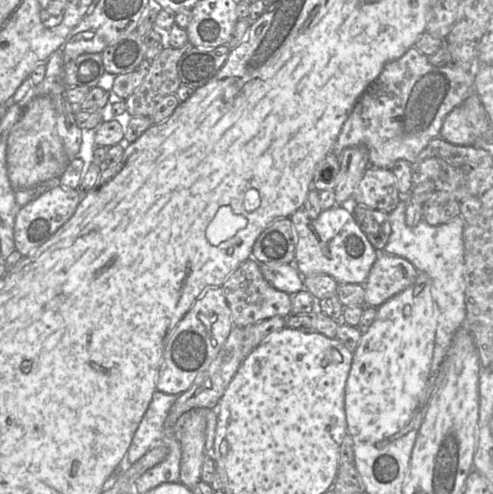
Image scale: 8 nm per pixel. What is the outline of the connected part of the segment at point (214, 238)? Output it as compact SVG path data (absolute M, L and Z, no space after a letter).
M228 205L221 206L206 229L206 238L214 246L233 237L247 225L243 215L236 214Z

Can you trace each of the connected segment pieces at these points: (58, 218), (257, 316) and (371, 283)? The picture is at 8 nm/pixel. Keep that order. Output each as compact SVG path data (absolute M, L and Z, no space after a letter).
M55 183L38 198L21 207L16 216L14 241L16 250L23 256L30 254L63 226L74 214L82 200L83 192L62 187Z
M252 257L231 273L221 287L231 310L234 326L246 327L274 316L288 317L292 312L292 296L273 287L264 278L259 264Z
M378 251L366 282L365 304L378 308L413 284L419 271L407 259Z

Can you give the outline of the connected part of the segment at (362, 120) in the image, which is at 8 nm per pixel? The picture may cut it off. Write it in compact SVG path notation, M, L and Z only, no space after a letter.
M411 47L399 59L386 63L380 75L365 89L344 122L332 152L340 155L345 148L364 145L369 151L370 167L391 170L400 159L412 163L432 139L440 137L444 118L473 91L474 70L453 63L442 67L434 66L426 55Z

